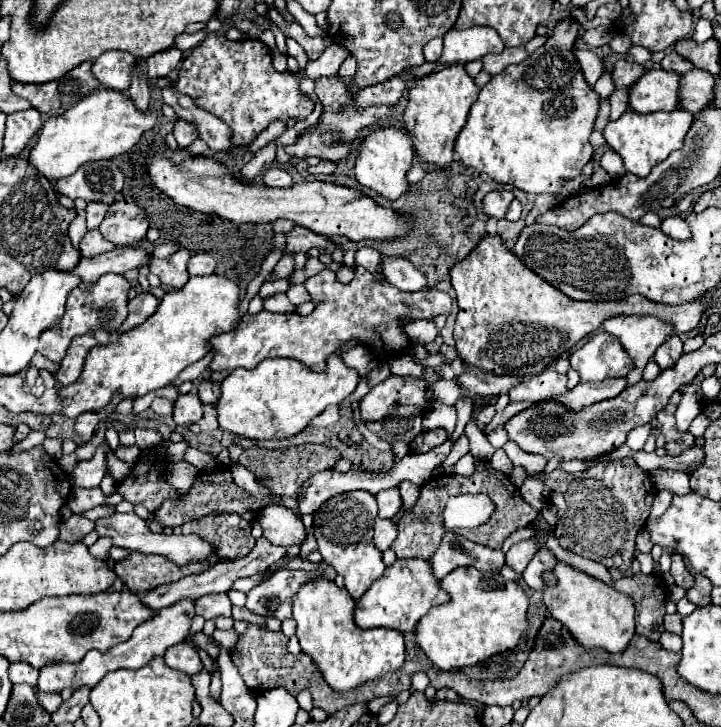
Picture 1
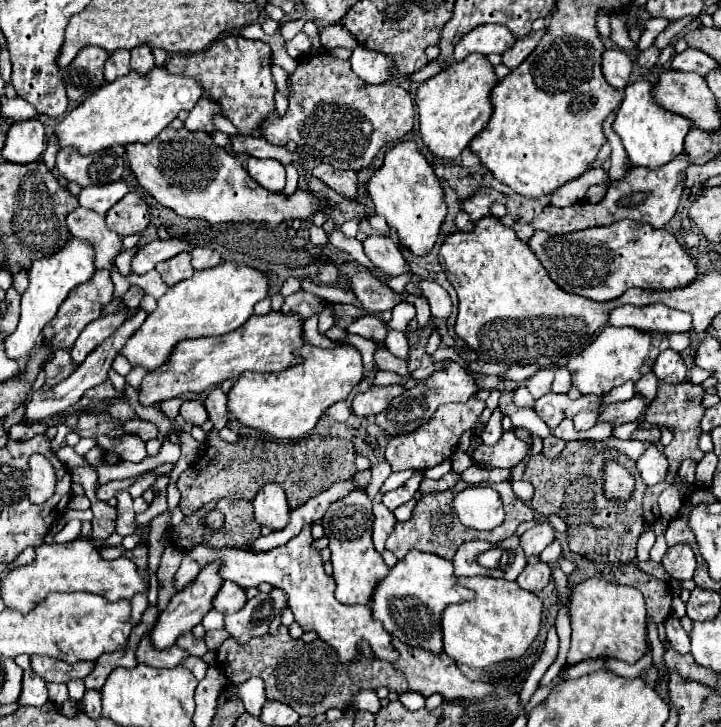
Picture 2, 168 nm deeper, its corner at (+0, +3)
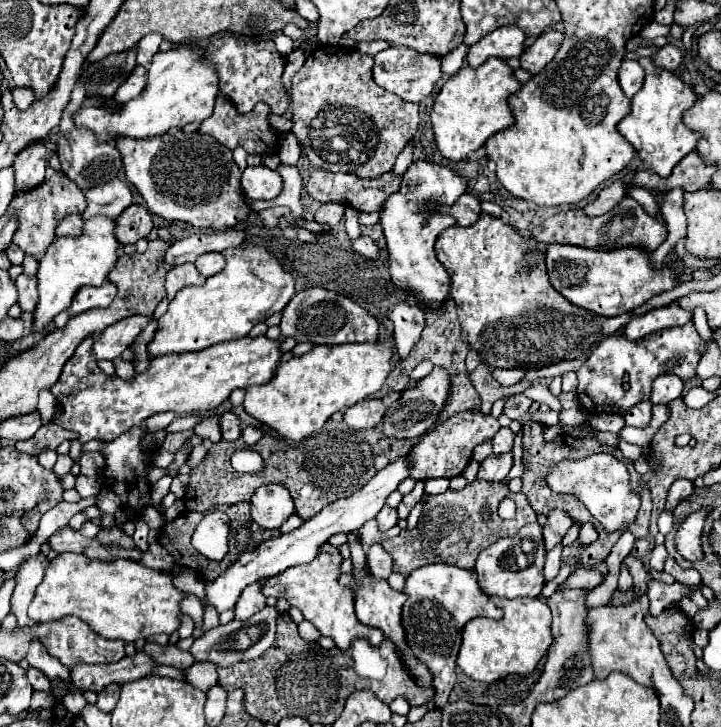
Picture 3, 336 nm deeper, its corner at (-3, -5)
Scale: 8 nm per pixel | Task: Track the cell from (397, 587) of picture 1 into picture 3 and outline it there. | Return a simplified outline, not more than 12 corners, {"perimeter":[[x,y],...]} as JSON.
{"perimeter":[[427,564],[405,584],[403,628],[447,704],[463,626],[503,618],[475,570]]}

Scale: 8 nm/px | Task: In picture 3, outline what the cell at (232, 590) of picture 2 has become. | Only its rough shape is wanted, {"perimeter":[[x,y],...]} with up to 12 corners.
{"perimeter":[[251,584],[235,604],[235,620],[247,620],[263,610],[265,596]]}

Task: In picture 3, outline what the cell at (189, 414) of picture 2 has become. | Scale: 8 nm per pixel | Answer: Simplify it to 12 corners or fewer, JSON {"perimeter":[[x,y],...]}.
{"perimeter":[[205,418],[195,426],[203,440],[221,440],[219,418]]}

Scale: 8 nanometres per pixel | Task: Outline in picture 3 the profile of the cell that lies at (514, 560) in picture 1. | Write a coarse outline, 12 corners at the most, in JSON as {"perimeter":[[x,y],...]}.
{"perimeter":[[551,510],[543,526],[547,550],[559,544],[573,520]]}

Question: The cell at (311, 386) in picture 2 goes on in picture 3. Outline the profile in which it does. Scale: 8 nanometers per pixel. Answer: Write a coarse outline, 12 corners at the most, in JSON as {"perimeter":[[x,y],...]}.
{"perimeter":[[391,342],[315,346],[249,386],[247,414],[299,442],[367,400]]}

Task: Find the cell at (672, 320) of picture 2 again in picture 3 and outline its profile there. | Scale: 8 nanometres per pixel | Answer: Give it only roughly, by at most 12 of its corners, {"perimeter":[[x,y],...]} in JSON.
{"perimeter":[[677,302],[633,318],[623,336],[641,340],[683,326],[691,312]]}

